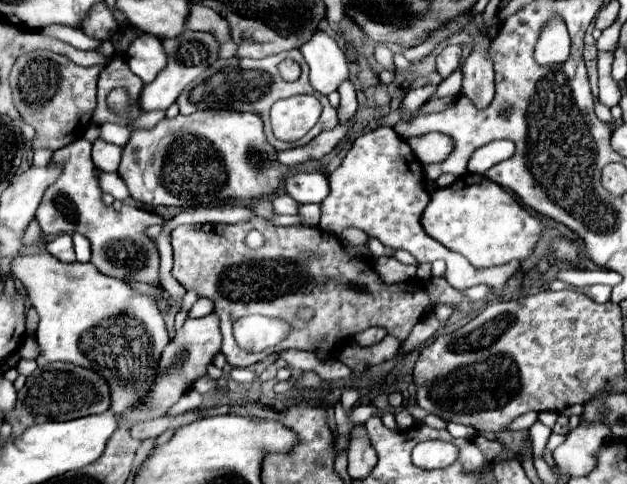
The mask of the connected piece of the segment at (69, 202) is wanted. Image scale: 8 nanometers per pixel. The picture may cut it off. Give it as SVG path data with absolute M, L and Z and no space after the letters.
M77 139L69 147L53 153L53 163L61 163L59 179L47 187L41 205L37 207L35 219L41 225L45 235L57 233L83 233L91 241L91 263L111 277L133 277L143 283L159 283L159 253L151 239L147 239L145 229L149 225L163 225L165 219L157 213L137 209L131 205L121 207L121 213L115 213L113 207L105 207L101 201L103 191L93 175L95 167L91 163L91 143L87 139Z

